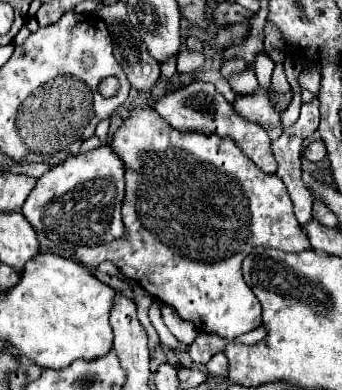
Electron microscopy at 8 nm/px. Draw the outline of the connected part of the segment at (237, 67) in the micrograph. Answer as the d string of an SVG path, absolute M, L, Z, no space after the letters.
M234 58L223 63L221 67L221 75L223 75L225 79L229 79L231 75L235 75L235 73L241 73L245 67L246 63L243 59Z

